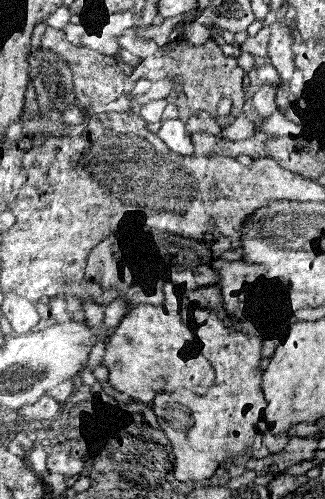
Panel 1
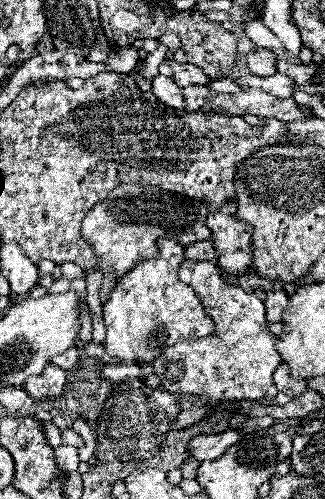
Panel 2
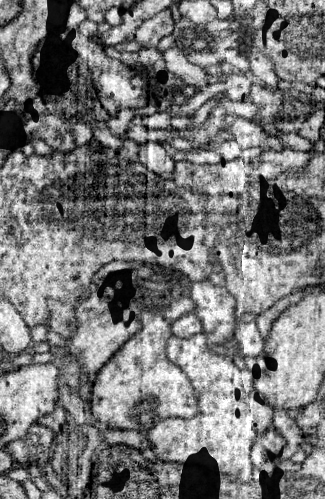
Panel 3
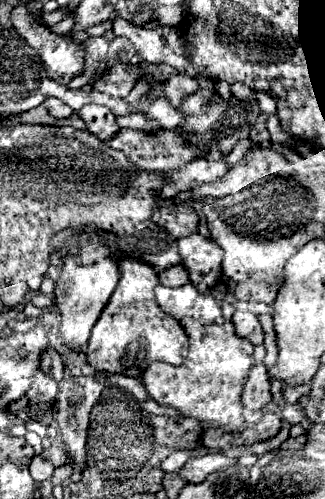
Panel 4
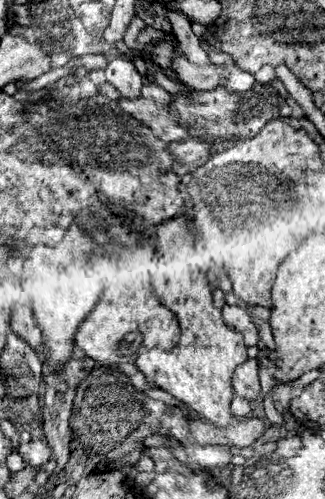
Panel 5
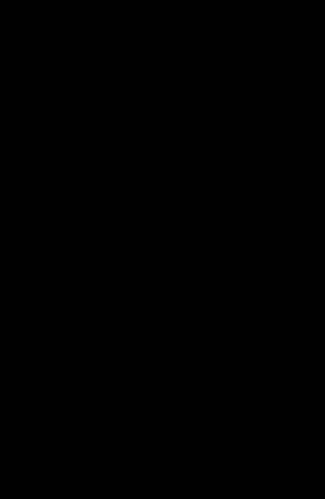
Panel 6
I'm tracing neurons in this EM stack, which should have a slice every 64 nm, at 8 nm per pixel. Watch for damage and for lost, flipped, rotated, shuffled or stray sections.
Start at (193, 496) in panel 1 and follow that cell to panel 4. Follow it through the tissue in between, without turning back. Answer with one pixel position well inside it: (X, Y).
(197, 469)

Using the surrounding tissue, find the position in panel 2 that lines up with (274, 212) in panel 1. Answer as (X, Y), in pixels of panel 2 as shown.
(270, 163)

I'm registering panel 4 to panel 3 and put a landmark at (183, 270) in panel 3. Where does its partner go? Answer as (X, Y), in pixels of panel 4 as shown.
(172, 225)

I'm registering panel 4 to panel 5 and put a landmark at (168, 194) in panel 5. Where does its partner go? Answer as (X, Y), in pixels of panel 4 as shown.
(137, 219)

